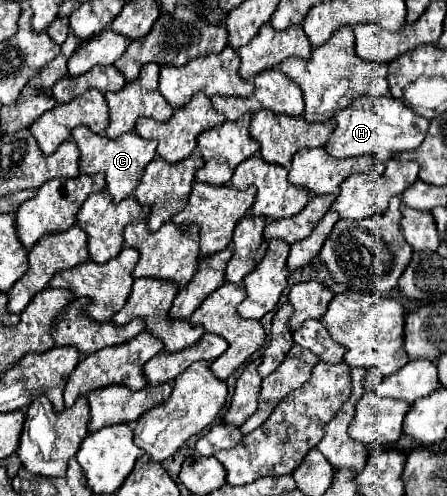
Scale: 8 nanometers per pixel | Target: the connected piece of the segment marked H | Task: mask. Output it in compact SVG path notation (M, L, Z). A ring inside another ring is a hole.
M392 96L356 98L352 106L338 110L334 120L336 120L336 128L330 136L330 142L326 144L326 152L334 158L374 154L376 158L382 158L382 162L386 162L392 154L418 148L428 132L426 118L418 118L418 114L410 110L410 106L406 106L404 102L398 102Z

